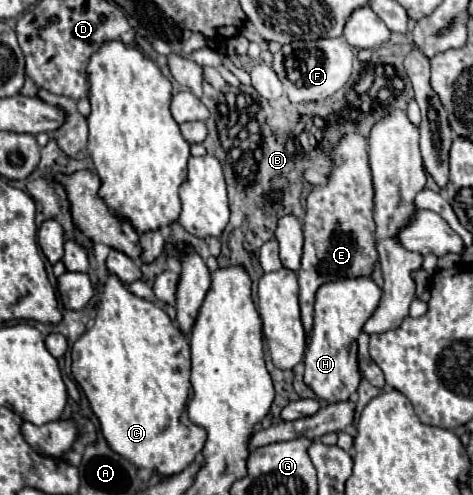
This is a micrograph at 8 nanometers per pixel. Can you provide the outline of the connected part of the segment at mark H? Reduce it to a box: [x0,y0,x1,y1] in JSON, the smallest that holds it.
[305,276,381,404]

